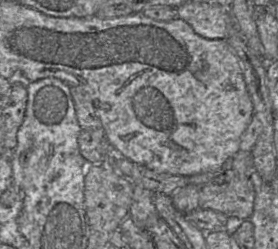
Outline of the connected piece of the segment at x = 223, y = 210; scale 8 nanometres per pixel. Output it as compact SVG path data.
M225 176L222 183L200 187L198 208L213 210L227 218L248 220L253 212L254 190L248 177Z

